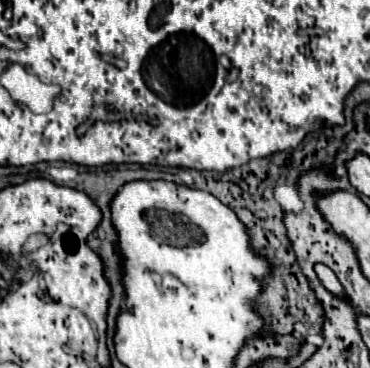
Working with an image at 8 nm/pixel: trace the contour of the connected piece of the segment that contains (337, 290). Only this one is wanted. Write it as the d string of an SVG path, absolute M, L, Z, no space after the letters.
M316 263L316 265L314 265L314 271L316 271L320 283L322 283L332 295L338 295L338 299L346 299L346 303L350 303L350 297L346 295L346 291L342 291L342 283L340 283L338 277L334 275L334 271L330 271L330 267L326 267L324 263Z

